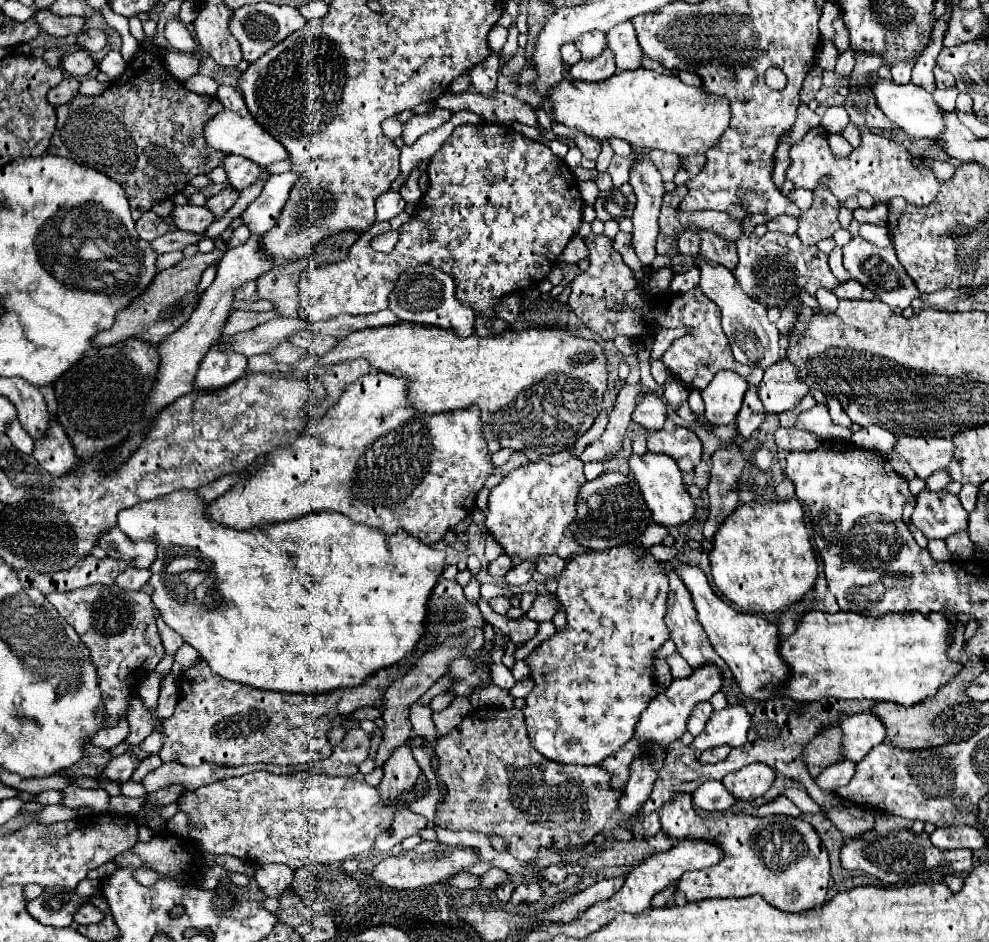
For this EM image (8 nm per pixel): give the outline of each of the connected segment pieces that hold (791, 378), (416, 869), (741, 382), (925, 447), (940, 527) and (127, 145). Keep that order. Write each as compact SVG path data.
M781 358L777 364L769 366L765 370L765 376L759 384L759 398L769 414L785 412L797 402L809 394L809 388L799 380L799 374L795 372L795 366Z
M421 842L419 846L415 846L409 852L403 852L399 856L389 856L389 858L381 860L379 864L375 864L371 870L371 878L385 886L391 886L391 888L403 888L403 890L421 888L421 886L439 884L439 882L447 880L449 876L453 876L455 872L463 870L463 866L471 866L477 862L479 862L479 856L469 848L447 846L441 842Z
M717 374L713 382L701 392L705 402L705 418L711 424L733 424L747 388L749 384L739 374Z
M905 432L895 434L897 442L893 450L909 462L917 478L925 480L933 472L943 470L953 458L953 442L935 436L909 436Z
M921 490L917 494L917 508L911 516L911 524L917 526L927 538L941 538L967 530L967 512L955 494Z
M143 48L125 68L125 72L111 82L111 86L99 96L77 94L71 102L57 108L57 128L51 138L47 154L65 156L81 166L103 172L117 180L129 200L131 216L139 220L155 202L171 198L181 192L195 174L207 174L221 166L225 154L207 146L203 138L203 126L209 118L221 112L221 102L215 96L201 96L189 92L183 82L175 80L163 66L163 56Z

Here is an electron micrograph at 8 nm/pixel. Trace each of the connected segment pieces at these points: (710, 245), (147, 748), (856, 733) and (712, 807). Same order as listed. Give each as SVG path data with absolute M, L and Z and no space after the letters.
M699 232L701 236L701 258L707 258L709 262L715 262L715 264L721 264L725 266L727 270L735 270L737 266L737 248L735 248L735 242L725 242L723 238L711 234L711 232Z
M157 730L155 732L155 738L145 738L139 748L145 752L145 754L157 754L161 750L161 744L163 744L163 734Z
M851 714L841 722L841 752L847 760L861 762L869 750L885 740L885 728L873 714Z
M709 780L709 782L703 782L693 794L693 804L701 810L707 810L707 812L725 812L727 808L731 808L737 800L725 790L725 786L717 780Z

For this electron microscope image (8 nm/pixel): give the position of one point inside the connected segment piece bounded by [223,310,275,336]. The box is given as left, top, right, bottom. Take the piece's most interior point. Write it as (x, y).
(238, 320)

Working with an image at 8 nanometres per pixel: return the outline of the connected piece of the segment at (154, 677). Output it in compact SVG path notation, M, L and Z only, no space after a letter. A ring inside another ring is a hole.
M149 672L143 682L139 684L139 698L143 706L151 712L157 708L157 698L159 698L159 688L161 688L161 676L157 672Z

